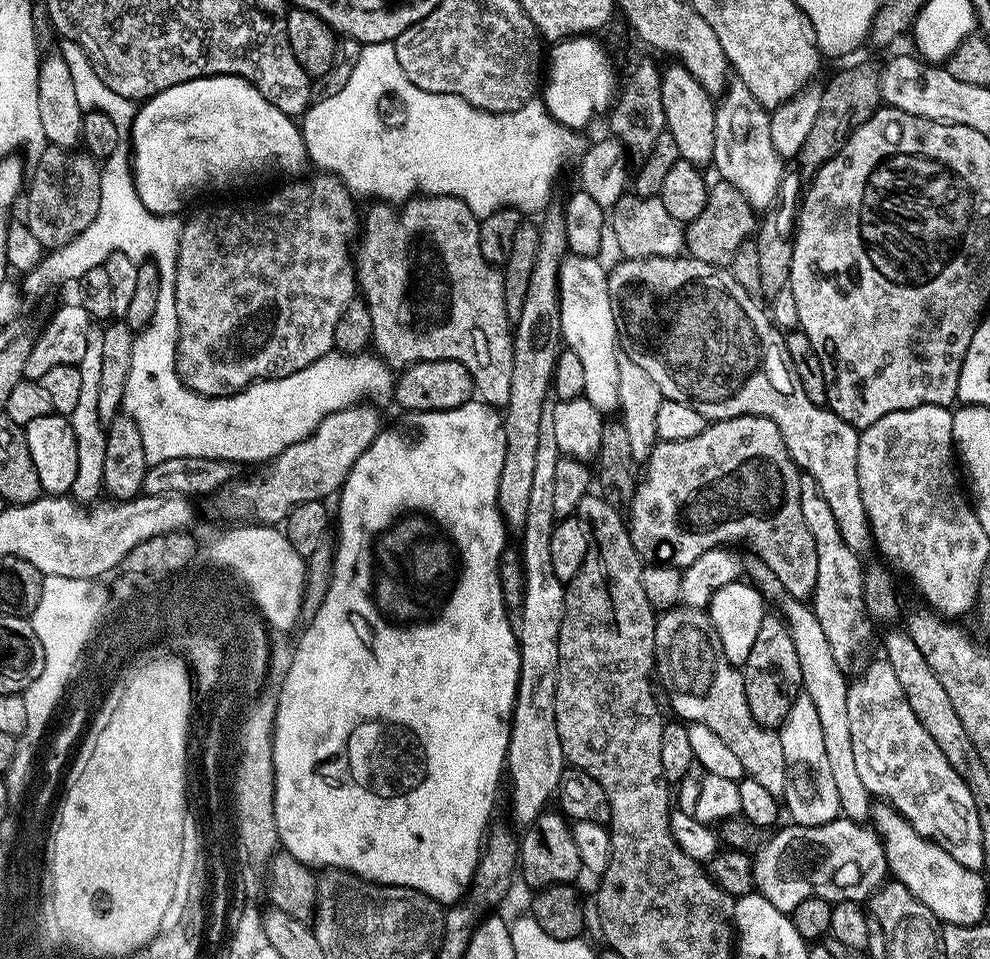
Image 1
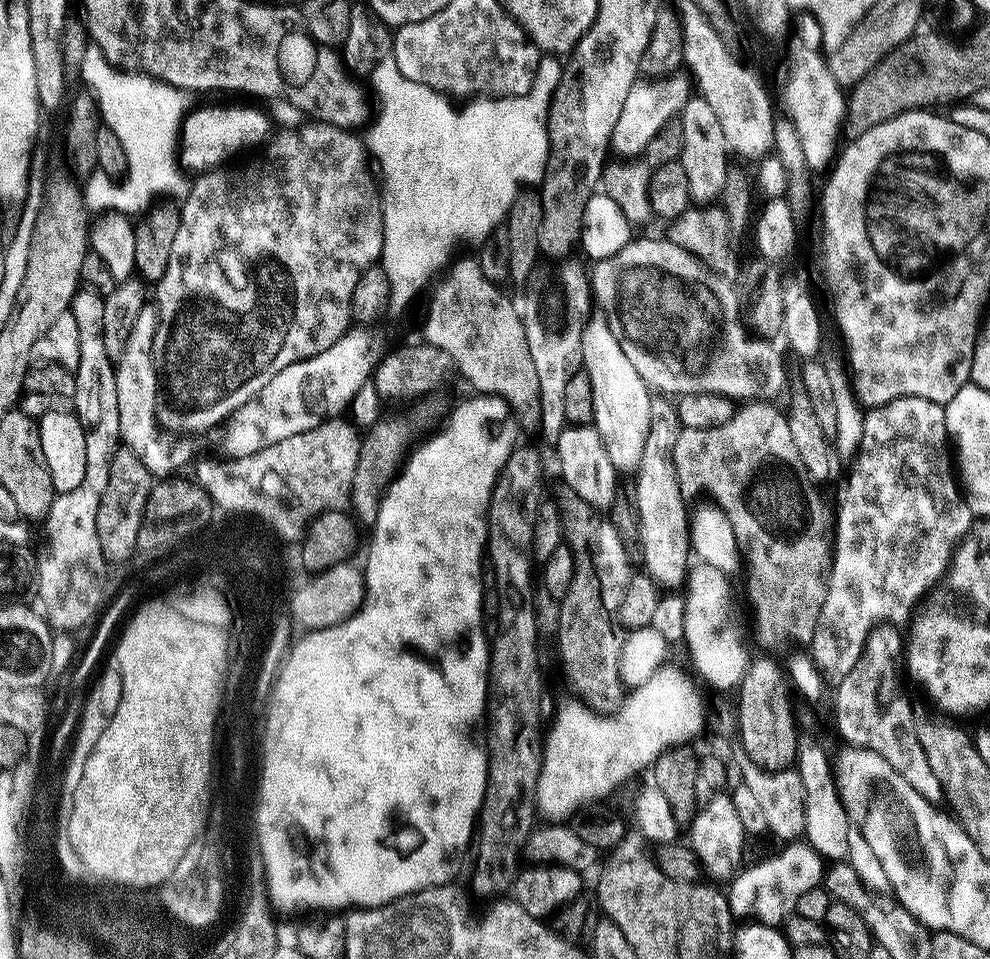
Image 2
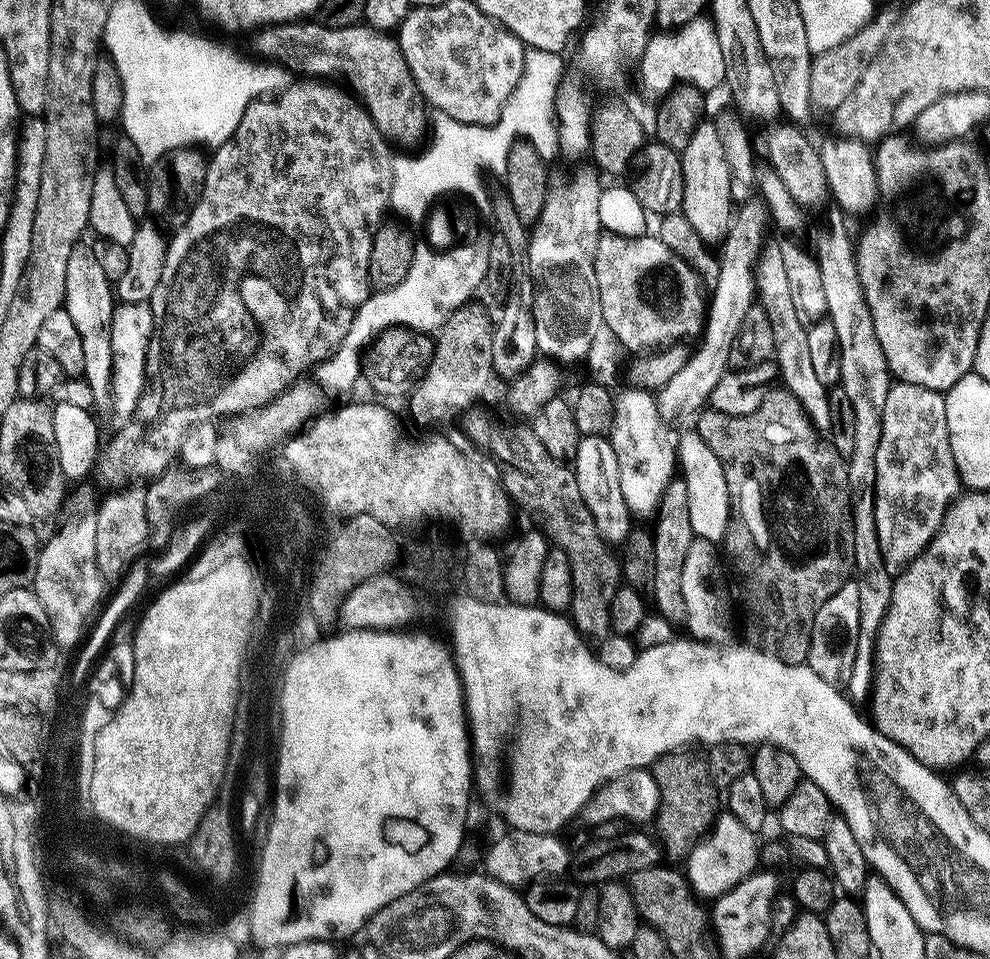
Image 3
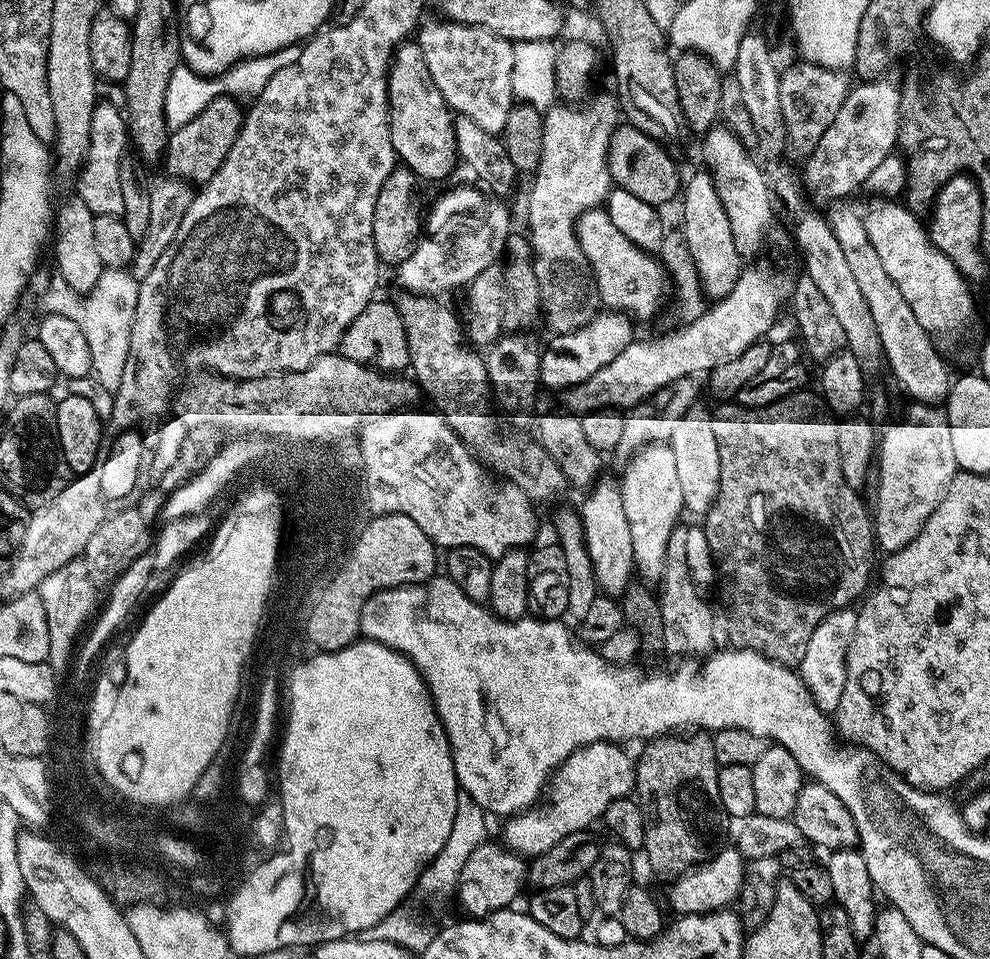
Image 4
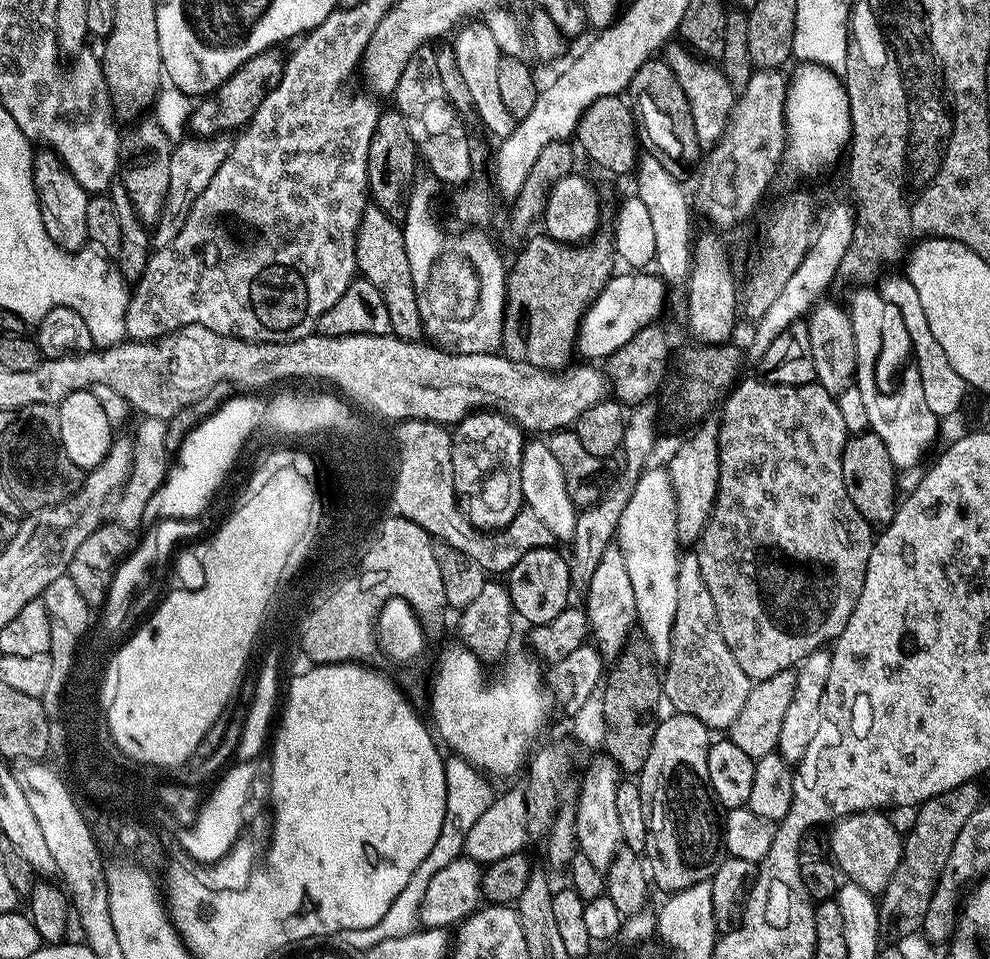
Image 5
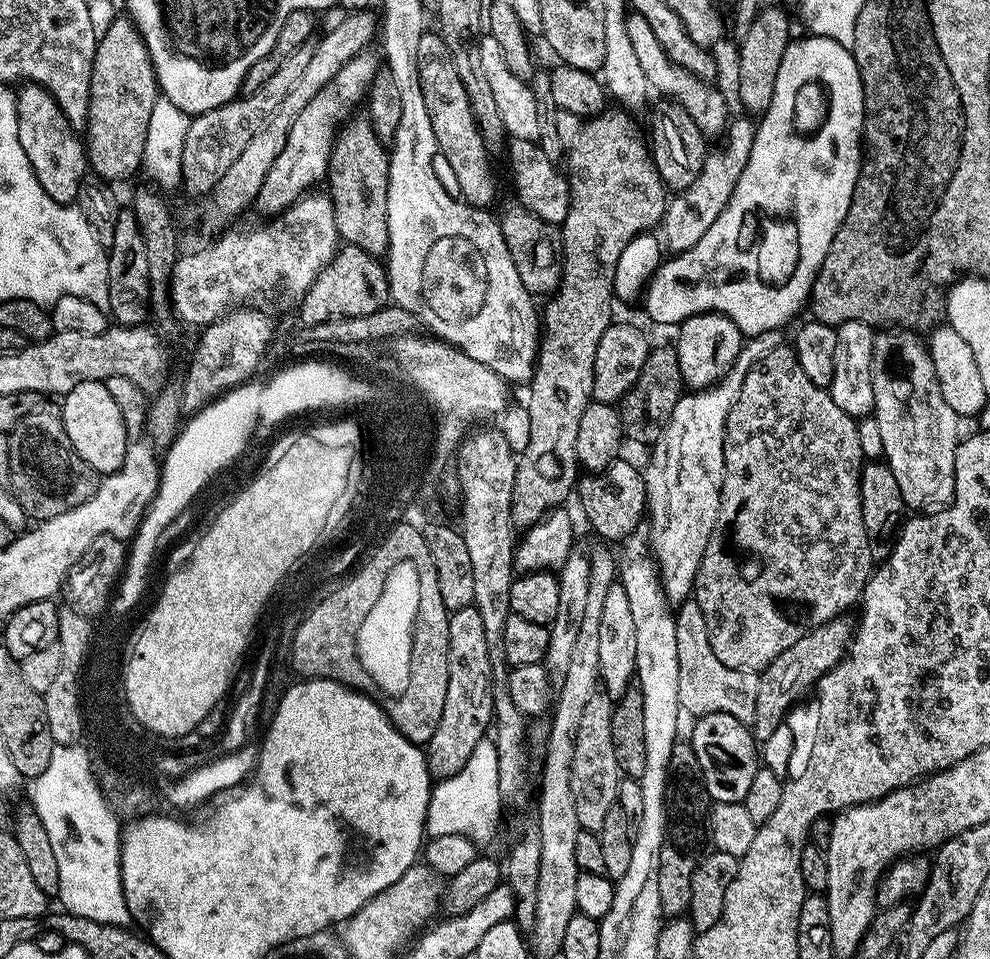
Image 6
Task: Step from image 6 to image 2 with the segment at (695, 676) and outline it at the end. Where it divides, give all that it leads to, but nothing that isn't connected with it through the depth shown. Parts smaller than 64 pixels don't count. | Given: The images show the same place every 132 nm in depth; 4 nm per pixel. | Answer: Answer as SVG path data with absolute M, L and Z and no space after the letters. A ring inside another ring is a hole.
M668 398L653 399L650 414L652 425L648 427L648 437L642 450L642 462L634 472L634 507L639 521L642 557L644 556L643 571L651 576L661 589L676 590L679 589L676 587L680 583L685 583L690 572L690 516L684 510L686 499L680 492L676 466L672 463L672 447L681 430L680 419L676 417L675 403Z

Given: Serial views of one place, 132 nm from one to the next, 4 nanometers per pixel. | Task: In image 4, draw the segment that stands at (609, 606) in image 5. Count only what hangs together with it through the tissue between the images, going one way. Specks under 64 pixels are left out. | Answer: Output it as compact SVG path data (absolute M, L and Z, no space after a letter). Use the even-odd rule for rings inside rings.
M598 479L591 485L588 497L584 500L584 505L578 508L578 515L581 526L584 528L585 546L588 548L590 562L593 564L593 574L596 579L596 587L603 595L613 598L620 598L624 594L624 589L634 580L634 542L630 539L630 522L626 522L626 514L622 506L622 494L620 484L612 480Z

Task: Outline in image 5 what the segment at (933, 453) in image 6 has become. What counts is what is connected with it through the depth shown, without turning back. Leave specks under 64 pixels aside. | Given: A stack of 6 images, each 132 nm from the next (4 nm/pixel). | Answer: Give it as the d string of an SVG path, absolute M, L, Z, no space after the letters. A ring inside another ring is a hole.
M870 286L857 287L846 306L851 320L851 330L854 332L856 374L854 386L859 390L868 415L869 431L878 434L889 451L893 465L904 472L914 467L926 454L938 434L939 417L928 407L922 389L919 370L912 363L912 344L904 318L896 306L881 297L879 291Z

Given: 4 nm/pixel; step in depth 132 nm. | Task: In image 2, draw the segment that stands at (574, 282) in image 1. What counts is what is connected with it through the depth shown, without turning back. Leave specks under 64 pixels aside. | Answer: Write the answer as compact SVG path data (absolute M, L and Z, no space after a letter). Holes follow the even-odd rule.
M592 314L582 334L582 371L590 378L594 390L594 427L614 462L617 473L635 470L642 462L642 450L648 437L648 427L652 425L650 406L654 396L648 384L634 370L630 358L626 358L618 338L608 328L608 318L603 314Z

